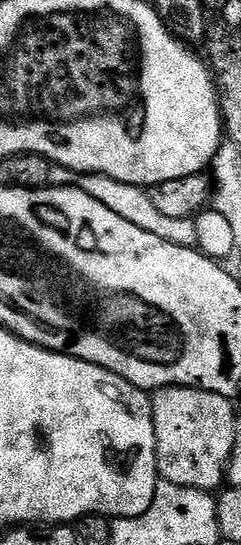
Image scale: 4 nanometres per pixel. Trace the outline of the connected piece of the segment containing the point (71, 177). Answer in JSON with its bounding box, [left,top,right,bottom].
[48,165,198,248]

